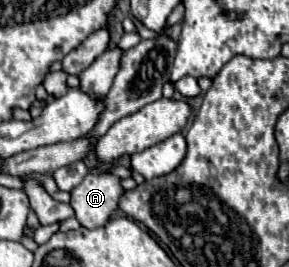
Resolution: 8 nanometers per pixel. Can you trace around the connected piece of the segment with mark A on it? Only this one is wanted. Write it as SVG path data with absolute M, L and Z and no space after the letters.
M108 172L100 176L86 174L86 178L70 192L70 206L84 228L98 228L104 226L118 208L122 192L124 188L120 186L118 176Z

